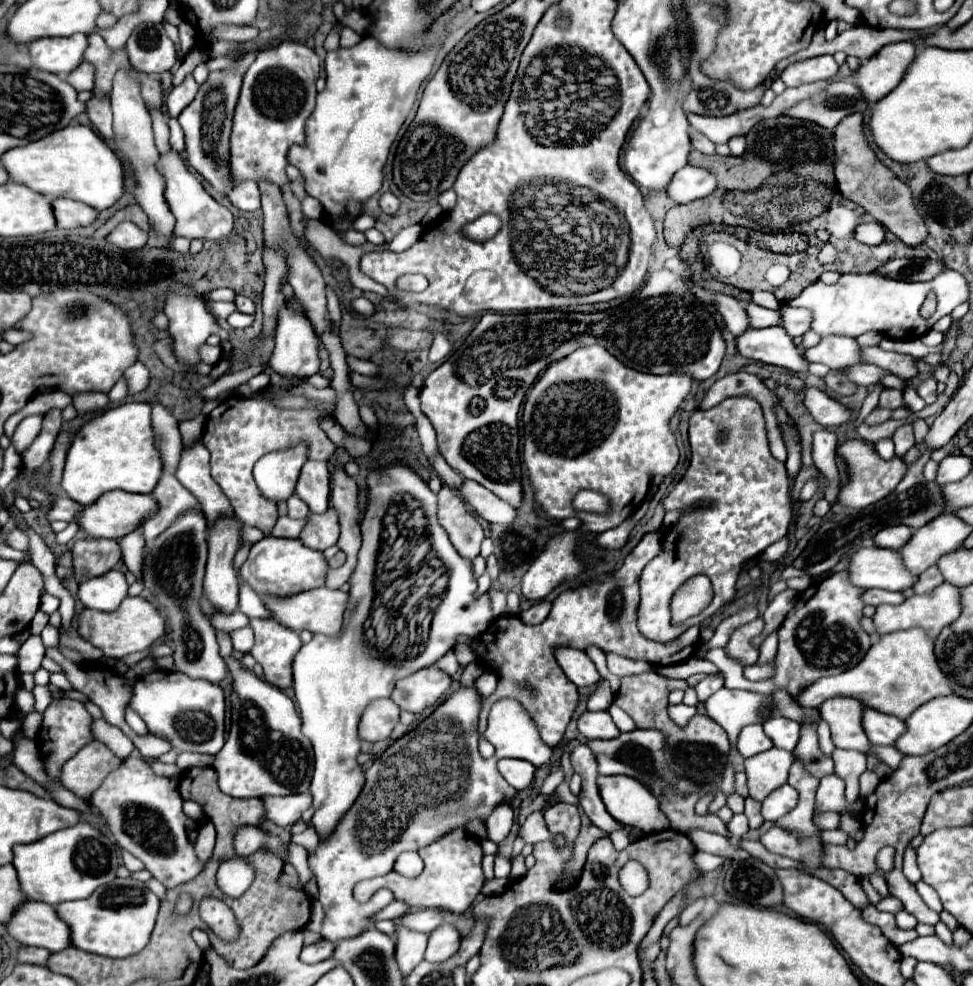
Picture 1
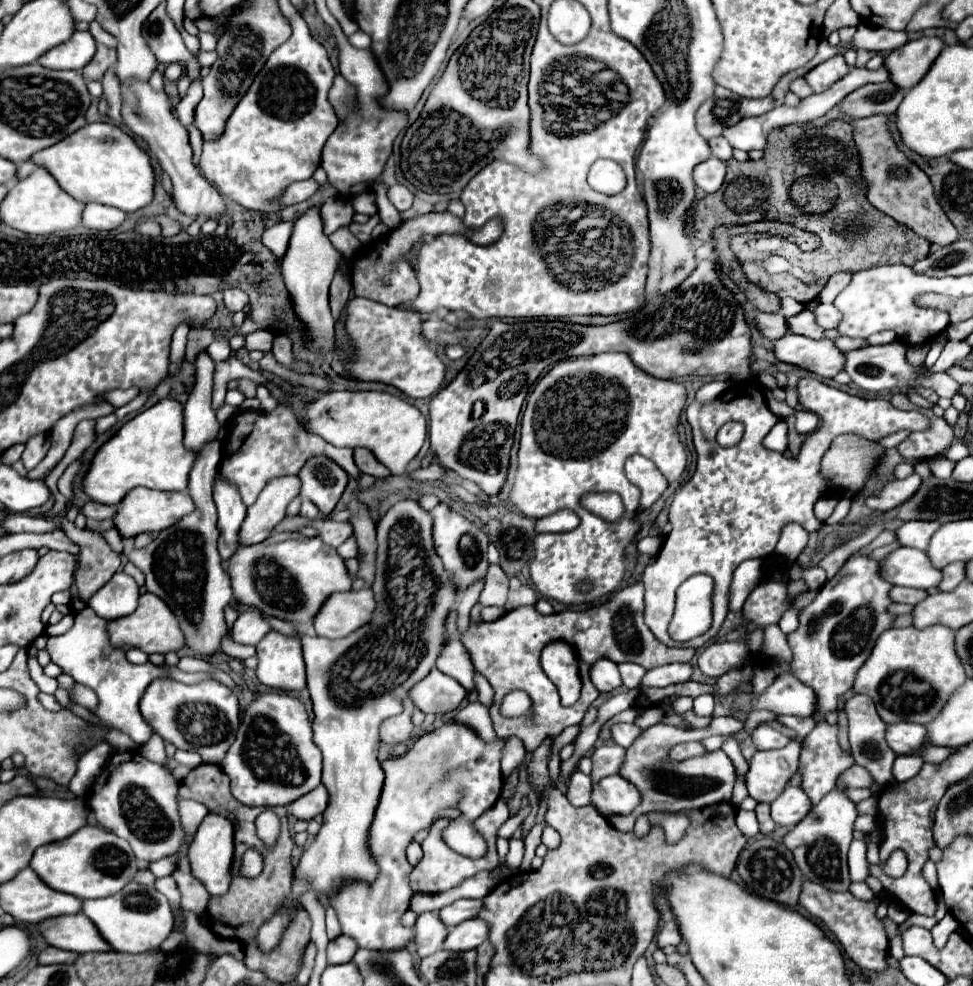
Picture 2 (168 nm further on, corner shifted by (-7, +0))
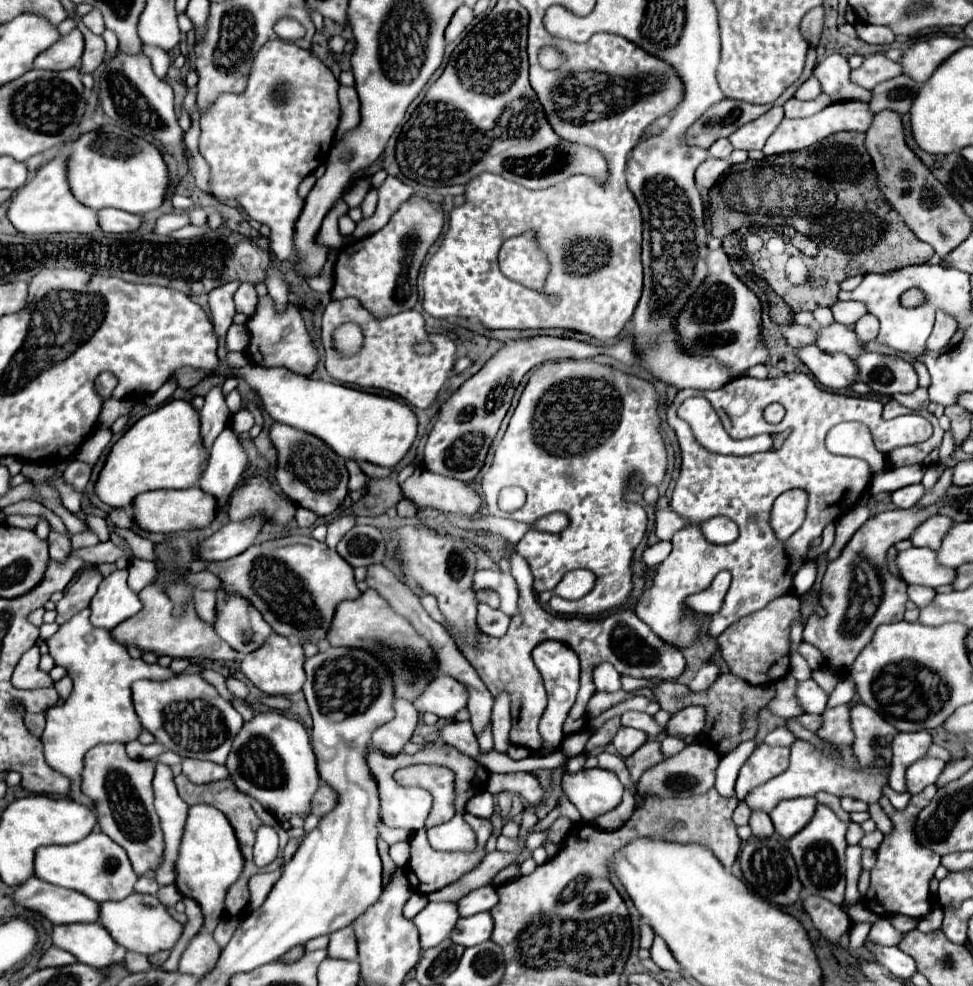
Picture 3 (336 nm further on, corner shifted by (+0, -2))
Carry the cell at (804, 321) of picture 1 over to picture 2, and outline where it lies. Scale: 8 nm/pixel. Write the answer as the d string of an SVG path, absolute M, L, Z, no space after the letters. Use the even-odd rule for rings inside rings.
M819 304L813 314L815 314L817 326L821 326L823 330L835 328L839 324L839 318L841 318L841 314L835 310L833 304Z

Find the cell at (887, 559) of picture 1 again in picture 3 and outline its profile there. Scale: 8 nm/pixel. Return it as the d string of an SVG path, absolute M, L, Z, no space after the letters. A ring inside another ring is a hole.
M930 548L904 550L898 554L896 562L906 584L938 588L942 584L952 584L956 576L954 568L942 568L942 564L938 564L936 552Z

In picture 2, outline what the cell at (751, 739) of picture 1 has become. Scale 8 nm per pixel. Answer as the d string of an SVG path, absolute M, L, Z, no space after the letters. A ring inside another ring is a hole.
M767 722L759 724L753 732L753 744L757 746L757 750L769 750L769 748L783 748L789 744L791 738L787 738L785 734L781 734L779 730L771 728Z

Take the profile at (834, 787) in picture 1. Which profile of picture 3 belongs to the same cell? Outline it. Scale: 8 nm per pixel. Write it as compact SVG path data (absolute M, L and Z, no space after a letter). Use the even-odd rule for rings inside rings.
M818 804L814 818L800 830L794 838L788 840L788 850L796 860L798 876L808 894L822 896L834 904L844 900L844 850L846 850L846 822L842 822L830 808Z

